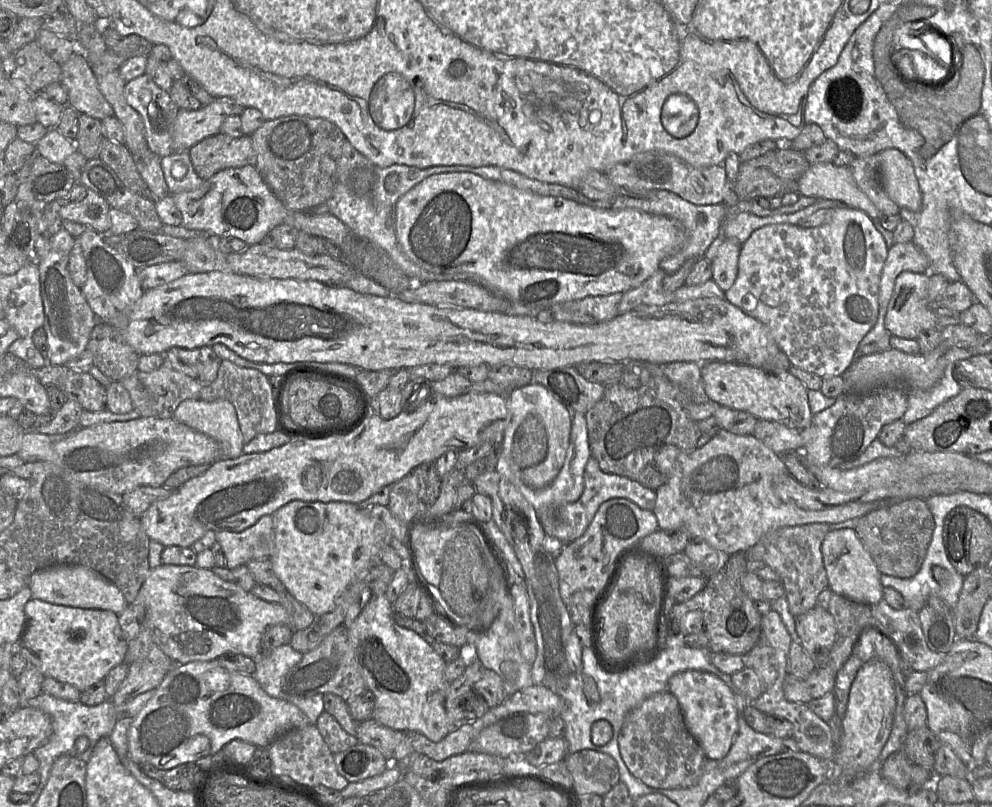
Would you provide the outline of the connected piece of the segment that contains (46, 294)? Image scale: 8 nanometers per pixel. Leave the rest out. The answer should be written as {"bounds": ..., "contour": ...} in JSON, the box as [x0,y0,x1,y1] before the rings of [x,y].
{"bounds":[36,227,98,366],"contour":[[[61,227],[50,237],[50,250],[47,255],[36,260],[44,308],[43,327],[49,346],[46,359],[48,364],[55,366],[64,366],[67,361],[86,349],[90,334],[98,322],[81,288],[73,282],[68,270],[69,254],[74,243],[75,238]]]}

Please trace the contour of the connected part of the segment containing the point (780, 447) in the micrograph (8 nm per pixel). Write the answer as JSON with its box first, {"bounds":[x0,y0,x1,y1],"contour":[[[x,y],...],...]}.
{"bounds":[752,420,803,454],"contour":[[[758,420],[752,435],[774,453],[780,454],[803,449],[800,432],[778,422]]]}

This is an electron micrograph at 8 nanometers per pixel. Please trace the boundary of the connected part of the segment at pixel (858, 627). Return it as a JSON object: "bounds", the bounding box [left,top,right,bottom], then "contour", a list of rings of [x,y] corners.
{"bounds":[827,592,945,672],"contour":[[[833,592],[827,610],[834,618],[837,636],[853,636],[858,640],[865,629],[875,628],[894,642],[908,669],[928,672],[945,657],[930,650],[924,638],[919,614],[910,608],[895,610],[883,598],[876,604],[861,604]]]}

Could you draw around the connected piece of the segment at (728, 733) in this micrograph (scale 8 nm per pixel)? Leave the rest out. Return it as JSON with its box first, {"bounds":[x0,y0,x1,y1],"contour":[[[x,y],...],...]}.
{"bounds":[668,670,738,758],"contour":[[[686,670],[670,677],[668,690],[676,697],[684,724],[706,758],[724,758],[738,732],[737,707],[732,690],[715,675],[698,670]]]}

